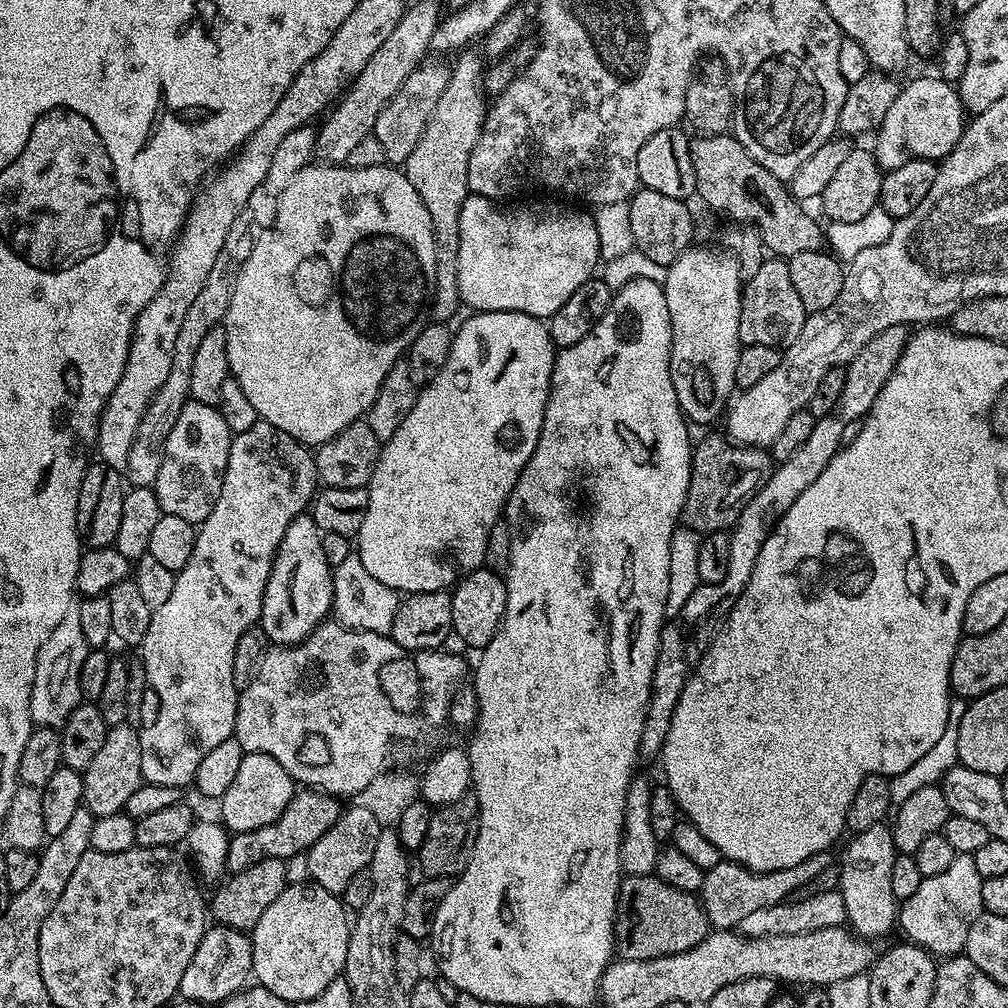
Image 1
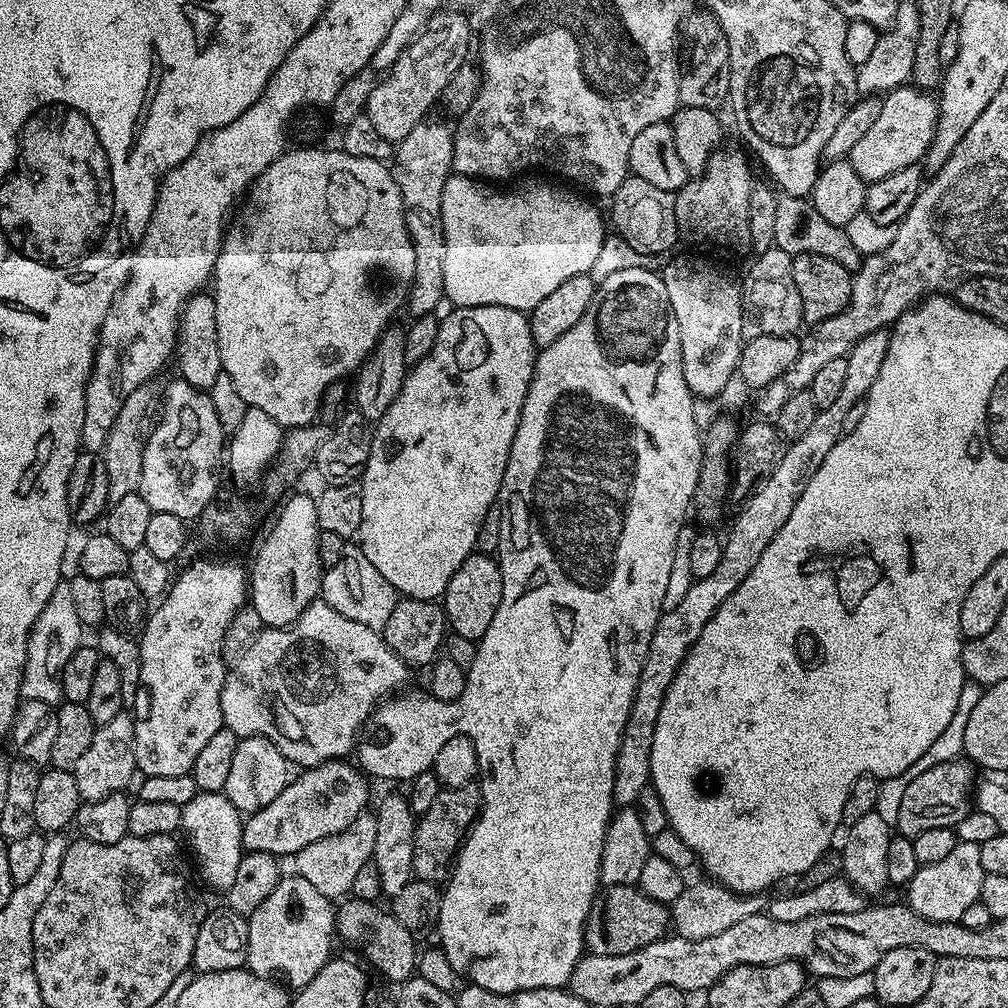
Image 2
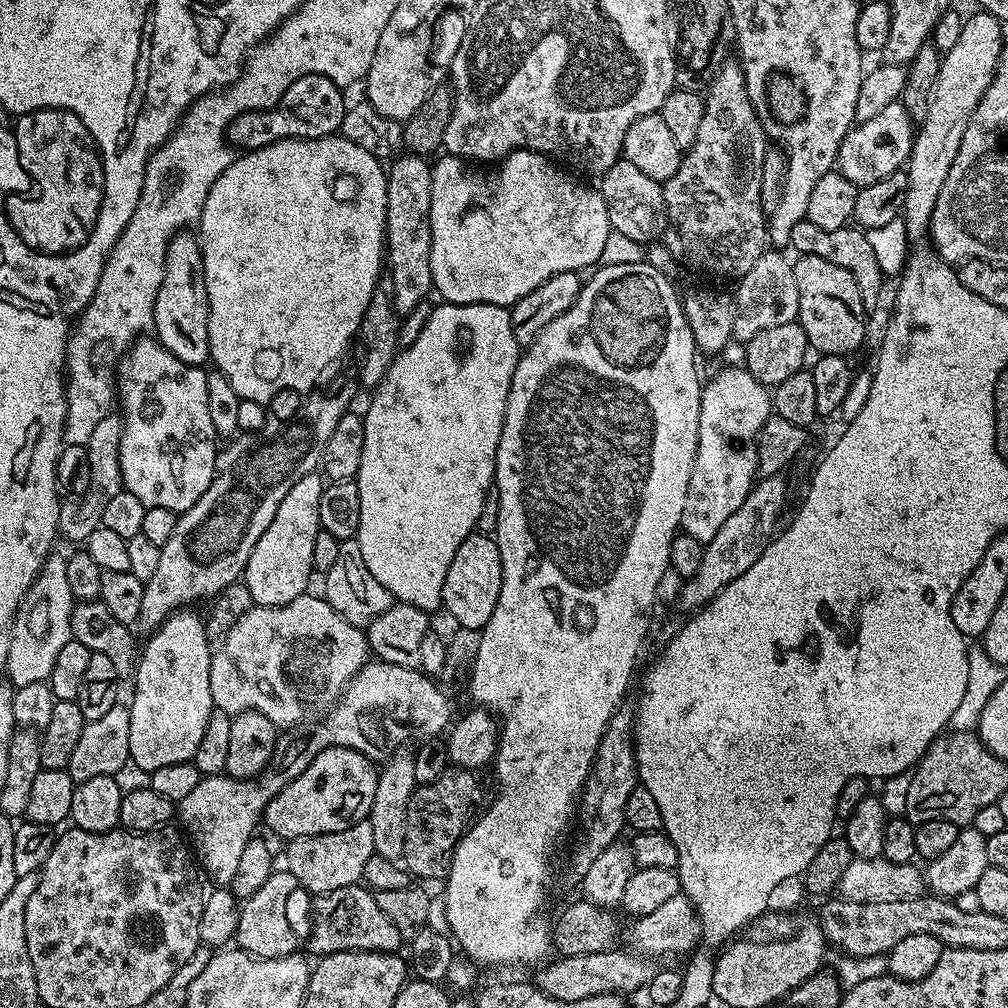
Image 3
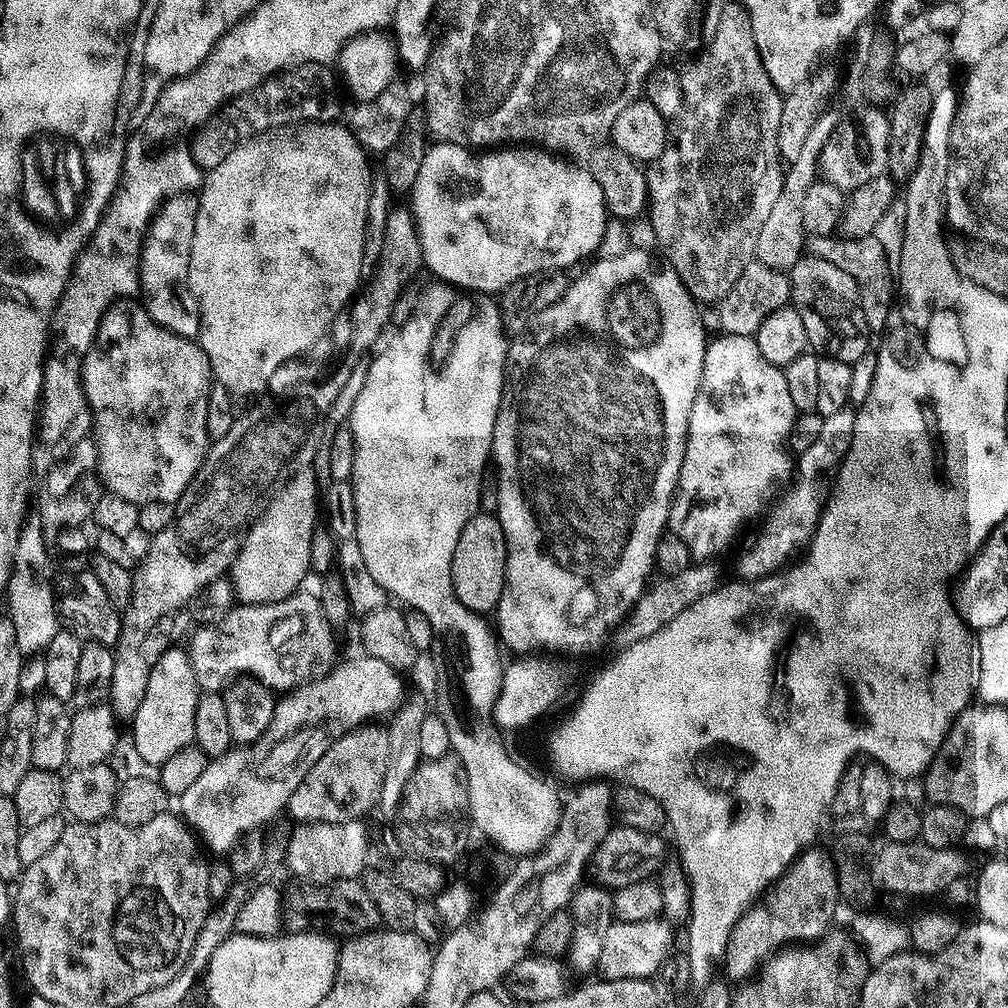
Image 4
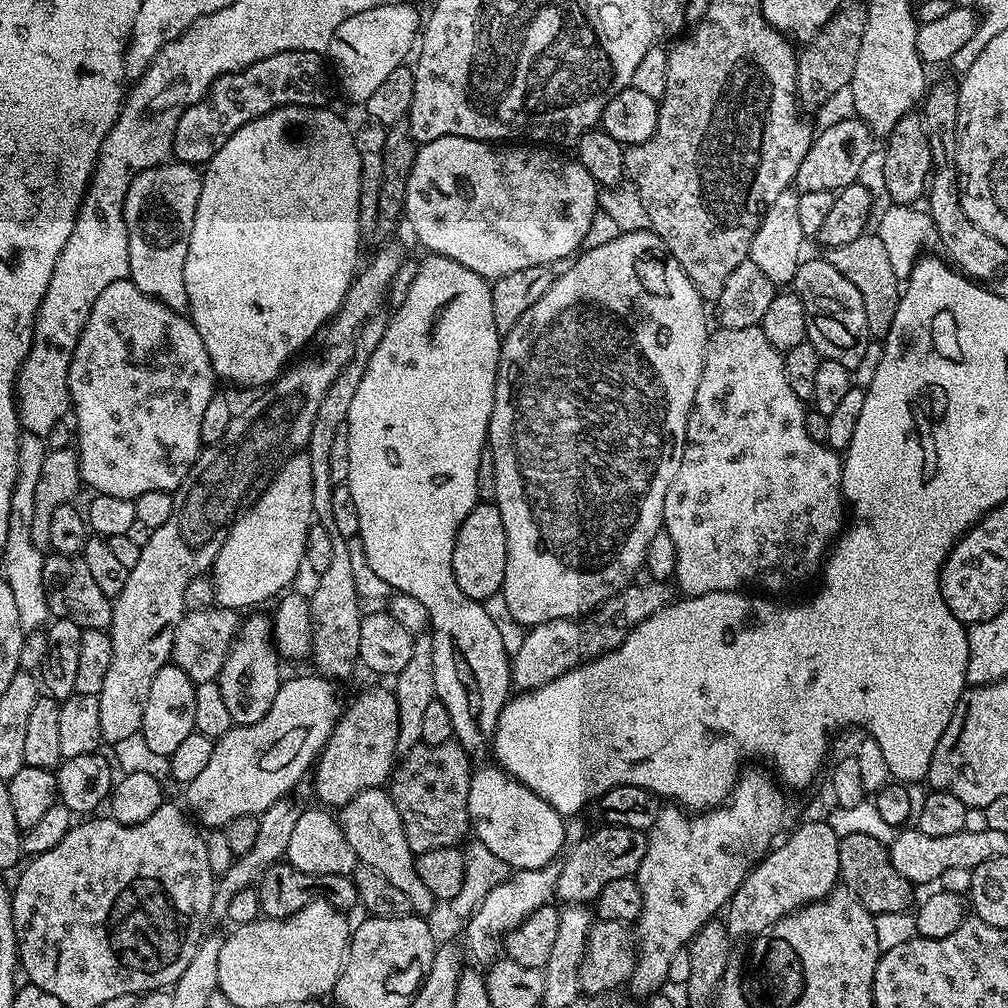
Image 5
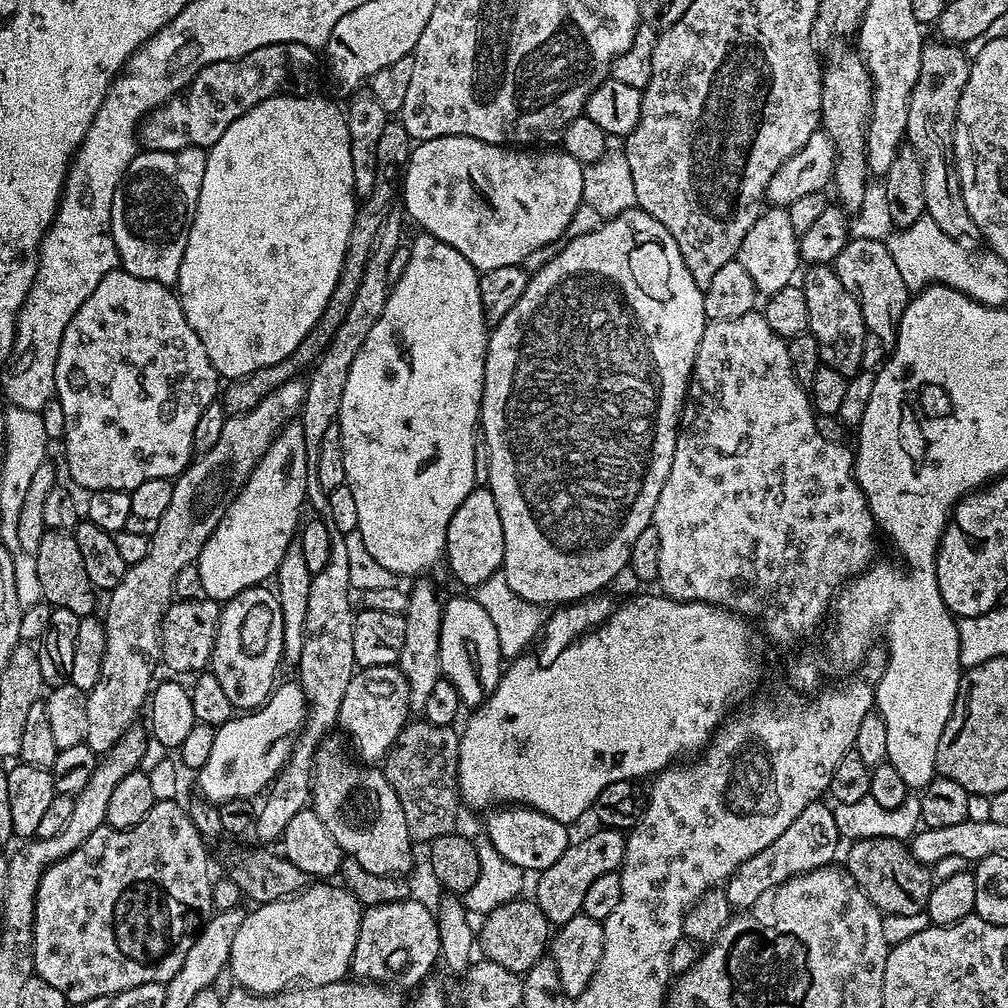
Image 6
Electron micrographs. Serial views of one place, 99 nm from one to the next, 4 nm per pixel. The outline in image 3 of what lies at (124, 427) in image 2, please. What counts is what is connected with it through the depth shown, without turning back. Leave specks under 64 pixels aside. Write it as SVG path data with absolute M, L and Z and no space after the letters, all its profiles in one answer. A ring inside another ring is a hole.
M108 417L98 422L92 435L85 445L87 450L87 465L89 466L90 479L86 493L80 502L65 501L59 512L59 533L68 539L83 543L92 532L101 525L102 514L105 513L106 505L114 498L115 494L123 491L121 482L120 444L123 424L112 424Z

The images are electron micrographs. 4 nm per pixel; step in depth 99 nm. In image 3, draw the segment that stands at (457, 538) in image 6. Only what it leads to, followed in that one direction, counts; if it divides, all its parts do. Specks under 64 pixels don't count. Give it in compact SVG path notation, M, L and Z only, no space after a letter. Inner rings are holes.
M472 532L462 546L458 546L454 562L450 562L450 570L446 570L440 599L443 611L448 611L462 627L476 634L490 622L490 614L494 614L494 606L498 606L498 594L502 594L502 554L491 535Z

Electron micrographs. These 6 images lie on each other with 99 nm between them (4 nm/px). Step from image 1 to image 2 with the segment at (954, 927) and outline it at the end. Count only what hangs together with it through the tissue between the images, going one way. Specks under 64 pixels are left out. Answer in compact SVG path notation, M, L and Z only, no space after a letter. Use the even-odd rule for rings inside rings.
M957 841L948 857L941 862L921 865L914 878L906 886L906 902L920 917L940 923L957 923L969 906L979 901L982 882L986 874L979 857L980 846L976 843Z

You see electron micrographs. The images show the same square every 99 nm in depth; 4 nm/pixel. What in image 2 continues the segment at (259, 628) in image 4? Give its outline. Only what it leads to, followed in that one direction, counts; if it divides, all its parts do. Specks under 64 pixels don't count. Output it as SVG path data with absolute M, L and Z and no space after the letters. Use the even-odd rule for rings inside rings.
M317 598L302 610L293 624L284 628L265 627L225 671L222 686L224 727L234 730L238 738L270 738L293 765L300 764L301 769L317 768L328 760L347 757L347 752L357 747L358 737L376 705L407 685L404 683L408 680L408 672L409 665L386 646L380 632L362 626L362 622L342 618L334 606Z

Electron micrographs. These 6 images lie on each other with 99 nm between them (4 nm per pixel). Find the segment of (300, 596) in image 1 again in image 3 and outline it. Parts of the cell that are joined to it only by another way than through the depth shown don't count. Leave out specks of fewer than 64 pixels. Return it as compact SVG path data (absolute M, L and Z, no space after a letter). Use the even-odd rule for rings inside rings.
M319 471L298 478L298 482L290 486L286 498L282 498L282 506L278 506L274 522L270 522L270 526L266 526L266 534L258 538L258 546L254 546L254 554L250 554L250 562L245 566L242 577L243 587L251 594L253 605L281 608L286 602L294 602L294 598L309 591L308 579L314 576L314 538L318 538L322 531L318 502L322 502L325 483L325 477Z

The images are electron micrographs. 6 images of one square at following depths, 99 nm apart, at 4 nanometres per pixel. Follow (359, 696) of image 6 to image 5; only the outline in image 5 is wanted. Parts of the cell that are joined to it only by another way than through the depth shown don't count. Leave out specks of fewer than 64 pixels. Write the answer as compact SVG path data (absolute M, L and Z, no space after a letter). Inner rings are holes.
M368 688L352 705L341 711L340 718L332 728L324 750L314 764L314 796L321 805L332 810L339 810L348 804L362 790L379 788L389 783L394 761L397 759L398 742L398 702L395 691L388 688Z

